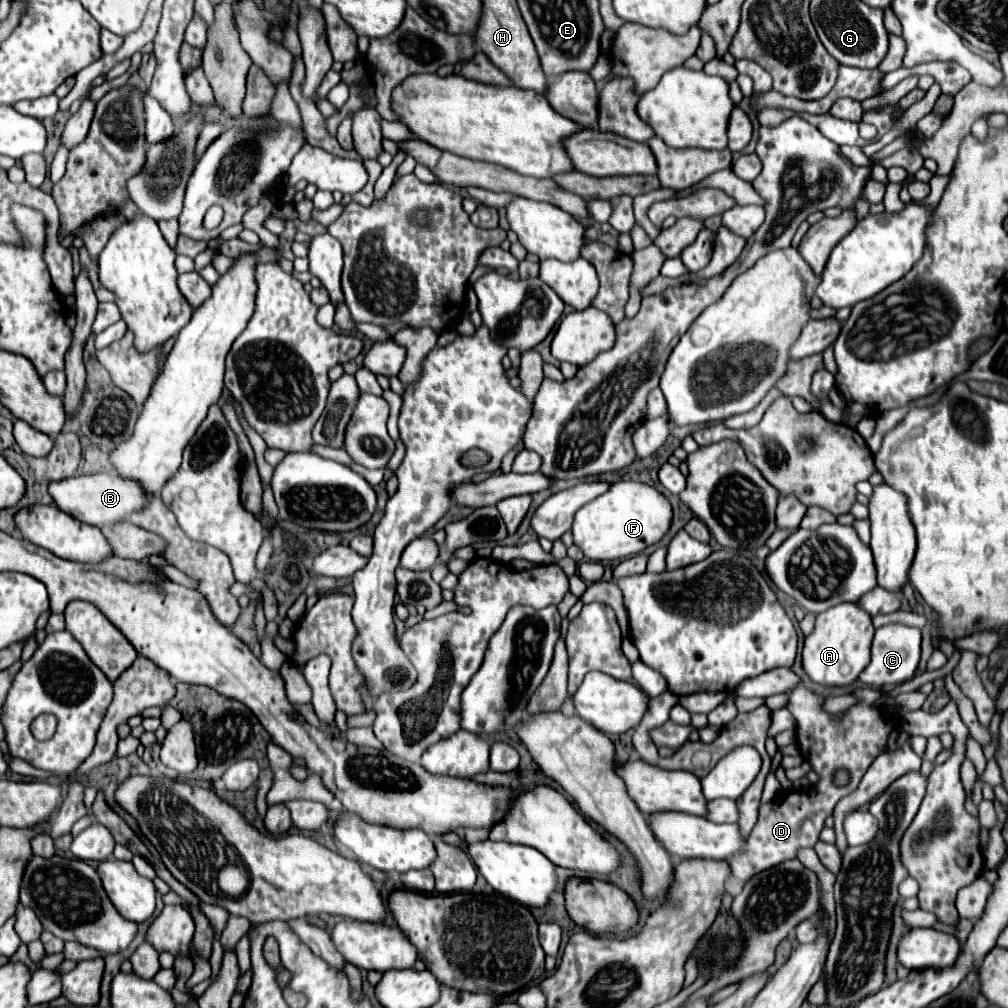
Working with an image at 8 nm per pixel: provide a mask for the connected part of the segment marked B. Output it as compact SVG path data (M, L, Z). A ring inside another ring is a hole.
M105 472L105 474L93 474L93 476L75 476L75 478L65 478L59 482L49 484L51 498L59 510L65 514L93 526L103 526L103 524L115 524L119 520L125 520L131 512L141 510L149 496L141 490L141 486L133 480L123 480L115 472Z

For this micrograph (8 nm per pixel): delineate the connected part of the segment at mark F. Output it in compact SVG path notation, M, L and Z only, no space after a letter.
M615 482L609 492L587 502L573 522L575 544L583 550L587 560L617 560L643 552L645 548L661 542L669 532L673 510L669 500L653 486L643 482Z

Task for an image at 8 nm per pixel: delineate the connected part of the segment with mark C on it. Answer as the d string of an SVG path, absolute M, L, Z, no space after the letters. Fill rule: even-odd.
M889 624L889 626L877 628L873 646L871 646L871 662L859 674L859 680L871 688L883 688L889 684L911 680L915 676L919 656L921 656L921 630L919 628L911 628L903 624Z

